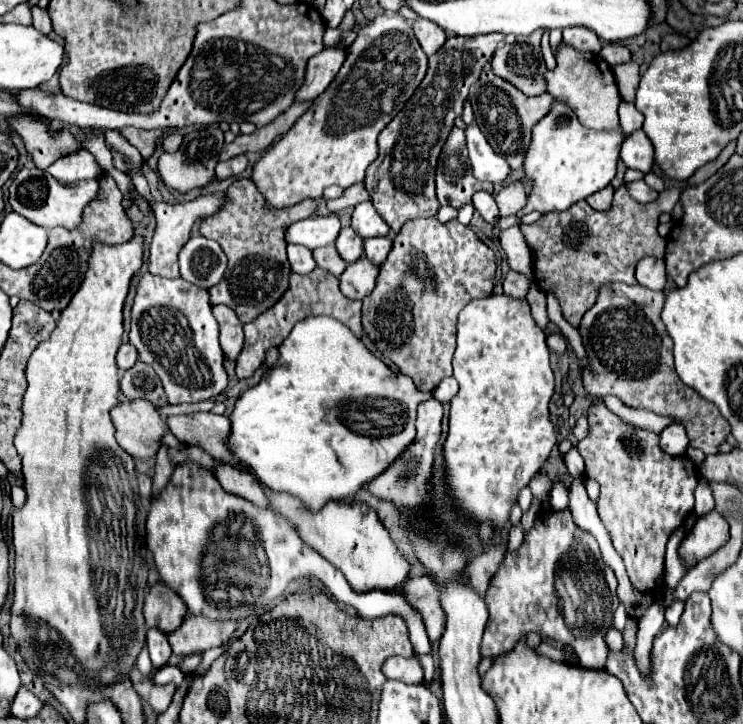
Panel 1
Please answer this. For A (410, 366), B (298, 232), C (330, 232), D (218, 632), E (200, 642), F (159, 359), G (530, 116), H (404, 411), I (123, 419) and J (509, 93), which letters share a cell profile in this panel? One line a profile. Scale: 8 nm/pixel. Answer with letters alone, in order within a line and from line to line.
A
B C
D E
F
G J
H
I

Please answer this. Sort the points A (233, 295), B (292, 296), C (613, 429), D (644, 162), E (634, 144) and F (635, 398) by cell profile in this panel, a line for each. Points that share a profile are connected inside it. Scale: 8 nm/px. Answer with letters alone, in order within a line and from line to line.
A
B
C
D E
F

